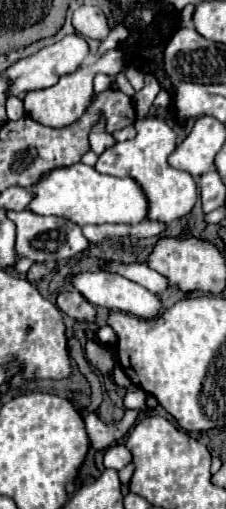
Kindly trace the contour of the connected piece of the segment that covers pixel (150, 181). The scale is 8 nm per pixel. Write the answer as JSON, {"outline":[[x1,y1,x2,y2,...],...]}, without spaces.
{"outline":[[140,118,136,120,136,138,126,140,126,142,116,142,114,146,106,148,96,162,96,170,100,174,110,174,118,178,134,178,136,184,142,188,146,200,148,200,148,220,156,222,172,222,178,220,194,208,198,200,198,190,196,190,196,180,176,168,170,168,166,158,176,146,176,134,174,130,156,118]]}

